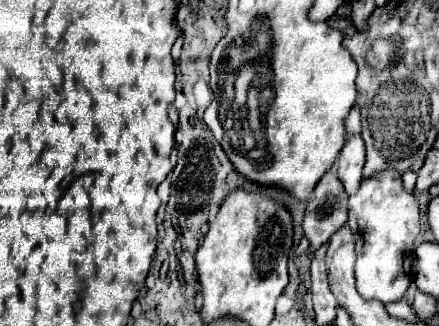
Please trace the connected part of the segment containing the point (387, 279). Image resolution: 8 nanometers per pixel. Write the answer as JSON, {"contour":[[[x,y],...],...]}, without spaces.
{"contour":[[[383,171],[375,175],[373,179],[365,179],[359,187],[359,191],[349,197],[349,227],[355,235],[355,251],[357,251],[357,265],[355,265],[355,277],[357,277],[357,291],[363,299],[377,299],[381,303],[397,301],[405,295],[405,291],[411,285],[411,265],[413,265],[413,241],[419,235],[419,203],[415,195],[407,193],[403,189],[401,173],[397,171]]]}

